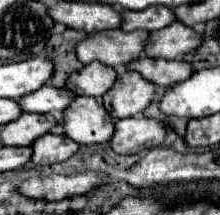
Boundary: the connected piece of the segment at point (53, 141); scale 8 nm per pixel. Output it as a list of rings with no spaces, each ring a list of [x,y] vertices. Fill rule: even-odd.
[[[45,134],[39,136],[33,144],[31,144],[31,162],[35,164],[57,164],[57,162],[65,162],[67,158],[71,158],[77,152],[79,144],[75,144],[71,138],[67,136],[55,136],[55,134]]]

